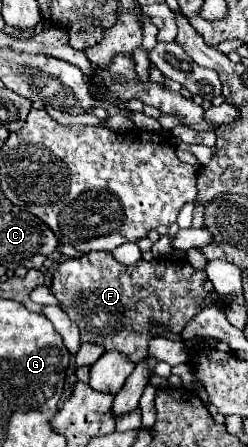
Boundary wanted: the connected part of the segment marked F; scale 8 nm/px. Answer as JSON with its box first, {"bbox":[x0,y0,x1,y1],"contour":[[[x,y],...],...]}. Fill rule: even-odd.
{"bbox":[50,252,212,364],"contour":[[[88,252],[80,258],[60,262],[52,272],[50,284],[50,292],[58,298],[62,310],[78,326],[80,344],[90,342],[102,346],[106,352],[122,352],[134,364],[148,356],[148,342],[154,336],[152,328],[156,324],[166,326],[172,334],[180,334],[212,300],[212,290],[205,270],[194,270],[186,261],[141,259],[137,264],[125,266],[116,262],[110,252]],[[138,286],[140,290],[156,286],[156,290],[138,294]]]}

